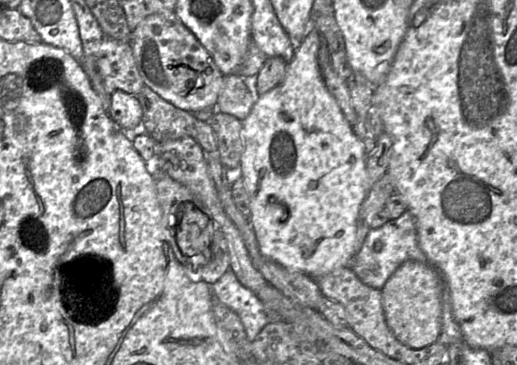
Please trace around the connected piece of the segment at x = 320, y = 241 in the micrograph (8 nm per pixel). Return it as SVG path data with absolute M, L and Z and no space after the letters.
M309 19L305 25L304 37L295 44L293 59L287 64L286 72L279 84L266 93L258 96L249 115L243 122L243 152L239 167L242 179L250 199L251 221L255 230L261 254L284 266L290 271L305 273L313 279L318 279L337 269L350 267L355 257L357 241L357 217L361 205L369 191L369 176L366 169L367 154L364 145L355 136L352 127L345 119L334 97L327 90L318 64L318 51L321 45L321 35L315 22Z

